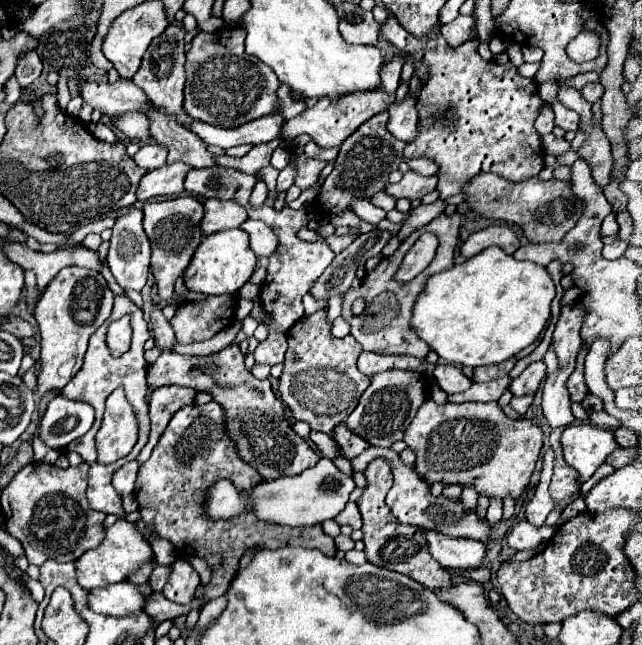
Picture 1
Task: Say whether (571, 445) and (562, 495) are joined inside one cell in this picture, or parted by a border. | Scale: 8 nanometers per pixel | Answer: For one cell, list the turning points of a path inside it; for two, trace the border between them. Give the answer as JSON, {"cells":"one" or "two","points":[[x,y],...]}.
{"cells":"two","points":[[567,427],[562,432],[562,436],[560,436],[563,457],[574,470],[578,471],[579,483],[581,483]]}

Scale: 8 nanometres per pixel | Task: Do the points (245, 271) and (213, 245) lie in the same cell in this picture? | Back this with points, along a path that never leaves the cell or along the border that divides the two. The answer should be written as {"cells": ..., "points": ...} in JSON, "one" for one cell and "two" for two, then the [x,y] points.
{"cells":"one","points":[[229,257]]}

